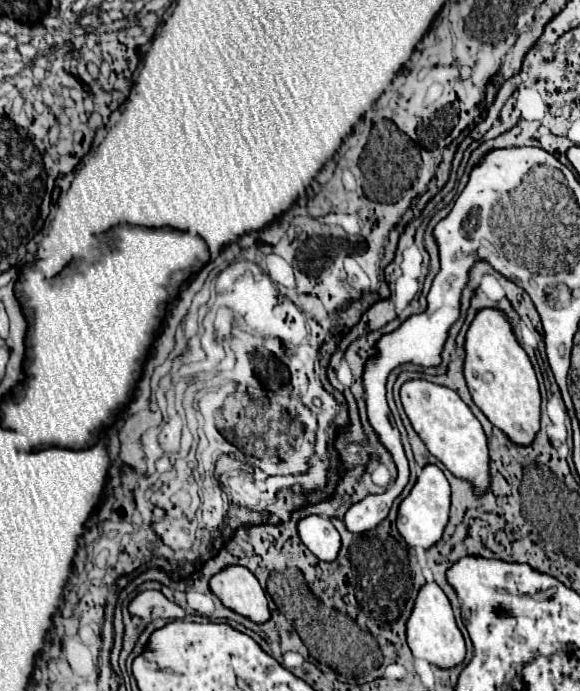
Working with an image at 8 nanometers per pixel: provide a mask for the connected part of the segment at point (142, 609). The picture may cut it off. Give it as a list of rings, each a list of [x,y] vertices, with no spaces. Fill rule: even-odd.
[[[143,591],[137,595],[131,605],[129,605],[131,615],[137,615],[141,619],[183,619],[185,611],[169,601],[163,593],[159,591]]]

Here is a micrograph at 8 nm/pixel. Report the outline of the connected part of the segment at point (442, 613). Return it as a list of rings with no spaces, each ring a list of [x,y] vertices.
[[[427,583],[423,591],[419,591],[419,599],[415,601],[415,611],[411,613],[411,619],[407,621],[407,643],[417,659],[429,661],[431,665],[439,669],[451,669],[463,663],[467,653],[465,639],[455,623],[449,599],[437,587],[437,583]]]

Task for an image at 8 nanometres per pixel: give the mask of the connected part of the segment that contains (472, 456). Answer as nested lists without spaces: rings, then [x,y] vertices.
[[[417,379],[401,387],[401,401],[405,413],[411,419],[413,429],[419,433],[429,453],[437,457],[455,477],[471,483],[477,497],[485,495],[491,487],[487,439],[481,423],[471,413],[471,409],[459,399],[459,395],[455,395],[455,391],[447,387]]]

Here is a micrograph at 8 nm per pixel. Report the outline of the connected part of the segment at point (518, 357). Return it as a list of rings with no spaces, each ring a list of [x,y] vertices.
[[[483,309],[467,331],[465,351],[465,379],[475,405],[515,445],[531,445],[539,433],[541,395],[533,365],[517,343],[507,317],[501,311]]]

